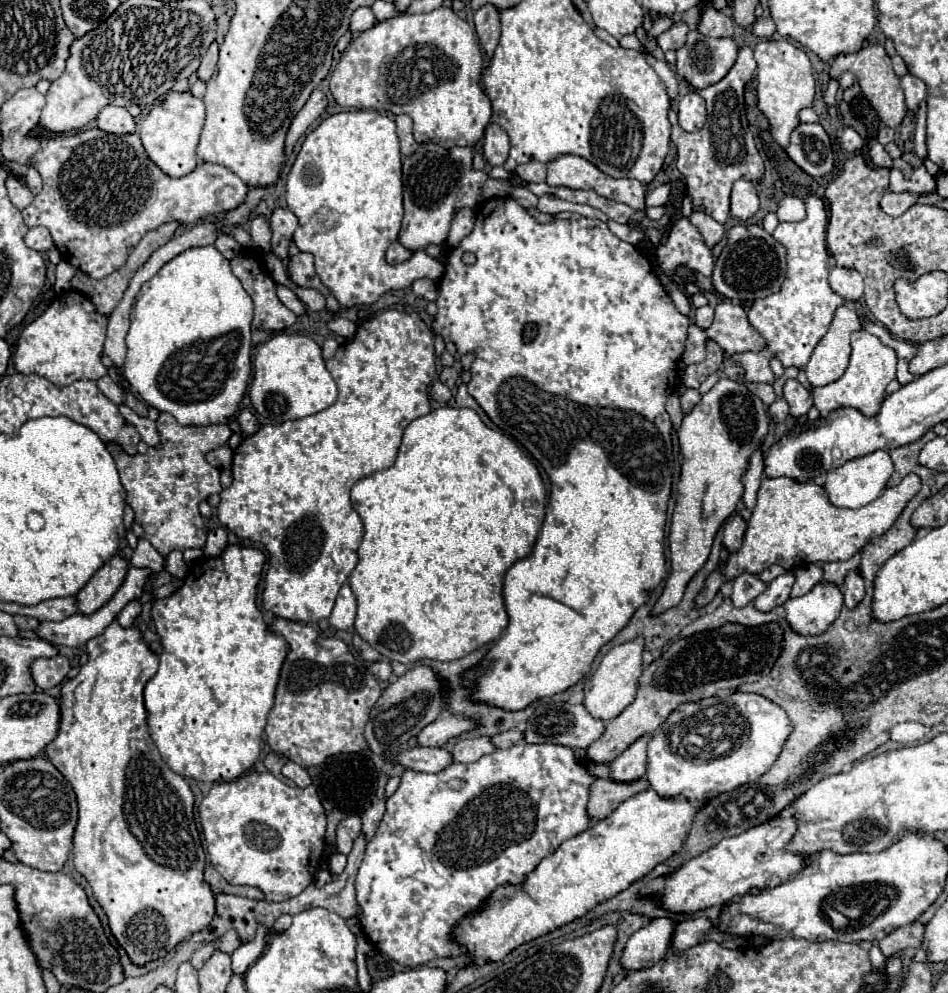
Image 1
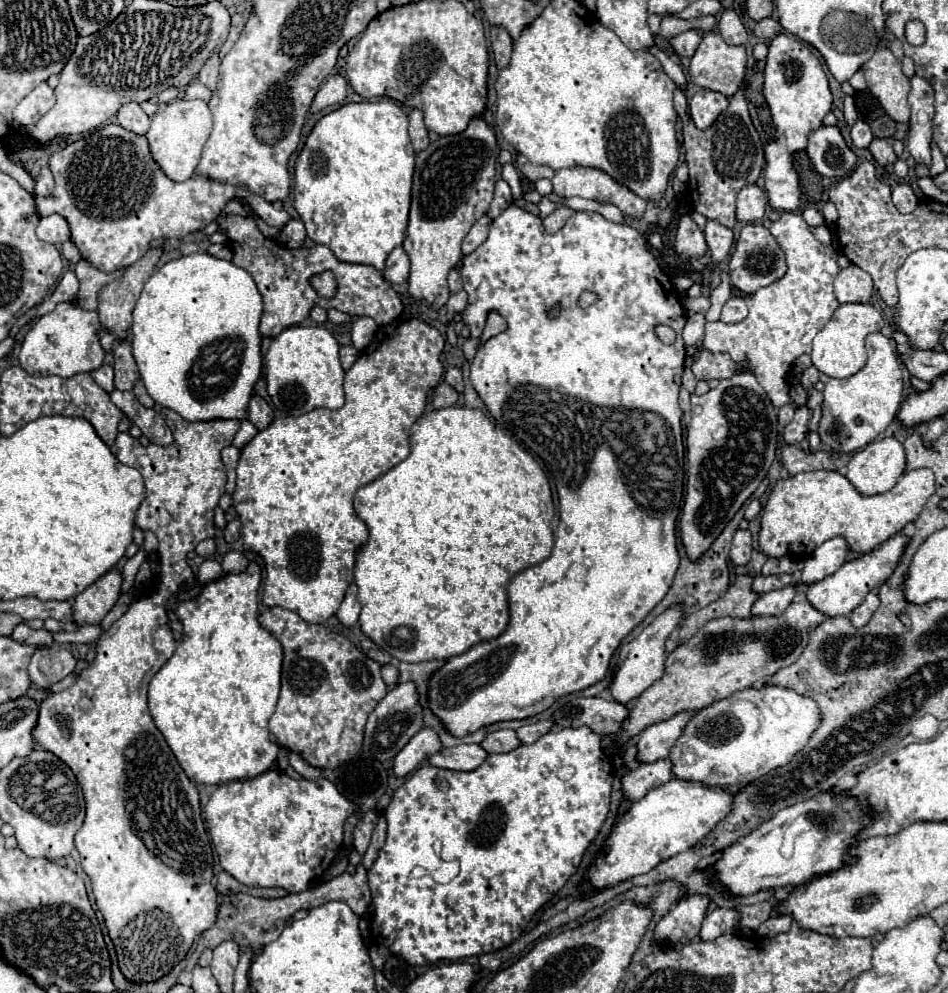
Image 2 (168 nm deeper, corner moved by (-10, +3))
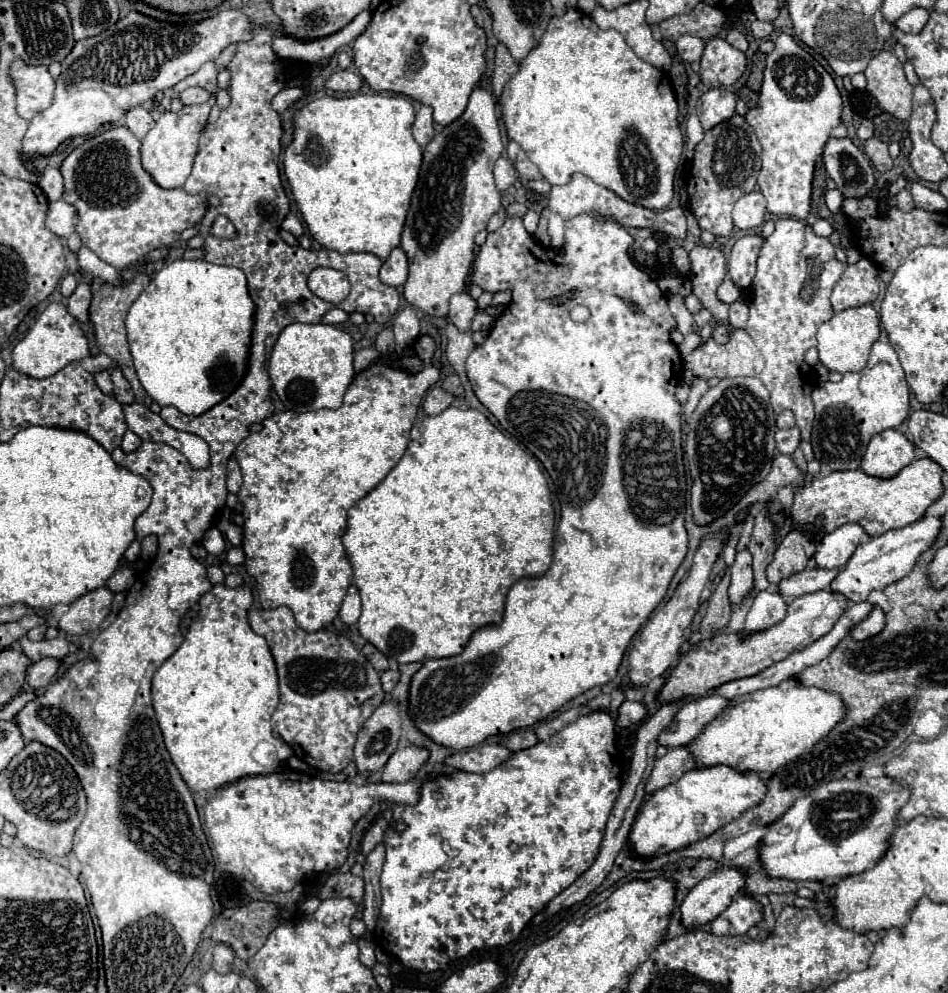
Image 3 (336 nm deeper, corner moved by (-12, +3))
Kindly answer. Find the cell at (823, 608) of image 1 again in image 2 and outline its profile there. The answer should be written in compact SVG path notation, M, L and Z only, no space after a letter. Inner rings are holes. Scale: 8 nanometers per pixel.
M897 533L897 535L889 537L877 549L873 549L869 553L863 553L861 557L843 563L837 573L825 577L823 581L813 583L811 589L807 591L807 599L815 605L815 609L825 613L827 617L837 617L837 615L851 613L857 605L863 603L863 599L869 591L879 589L887 581L887 577L895 571L895 567L897 567L897 563L899 563L899 559L901 559L907 545L909 545L909 537L905 537L903 533ZM869 583L871 583L871 589L869 589Z

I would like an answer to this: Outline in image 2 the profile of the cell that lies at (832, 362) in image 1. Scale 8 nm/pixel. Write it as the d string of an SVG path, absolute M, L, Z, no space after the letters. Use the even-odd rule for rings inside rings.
M861 303L839 305L839 309L833 313L831 321L813 339L813 351L811 351L813 365L827 377L843 379L843 377L855 375L867 363L865 337L869 333L881 331L881 327L883 327L883 317L873 305L861 305Z

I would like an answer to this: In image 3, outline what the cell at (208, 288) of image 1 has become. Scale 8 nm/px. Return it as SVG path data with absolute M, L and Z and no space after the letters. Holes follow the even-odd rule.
M177 259L165 265L149 283L149 287L137 297L127 313L127 339L135 363L137 377L147 395L161 407L173 405L183 415L197 417L221 403L247 373L251 333L255 323L255 303L247 289L247 277L237 267L213 265L197 259Z

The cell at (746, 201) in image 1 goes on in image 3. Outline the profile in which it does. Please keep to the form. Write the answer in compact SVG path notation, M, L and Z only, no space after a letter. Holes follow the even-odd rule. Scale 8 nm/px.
M755 189L743 195L733 207L733 223L739 229L757 229L765 221L765 197Z

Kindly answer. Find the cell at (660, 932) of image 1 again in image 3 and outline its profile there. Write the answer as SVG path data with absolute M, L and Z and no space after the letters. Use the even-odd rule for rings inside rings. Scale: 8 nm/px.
M717 869L707 879L699 881L681 903L681 923L685 929L701 929L723 913L731 899L741 891L743 875L737 869Z

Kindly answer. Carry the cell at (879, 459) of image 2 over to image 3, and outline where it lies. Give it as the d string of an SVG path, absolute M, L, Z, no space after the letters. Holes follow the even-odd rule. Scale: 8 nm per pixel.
M887 429L869 441L859 469L877 479L891 479L913 459L913 443L897 429Z

